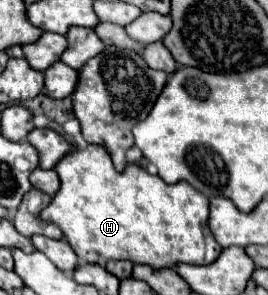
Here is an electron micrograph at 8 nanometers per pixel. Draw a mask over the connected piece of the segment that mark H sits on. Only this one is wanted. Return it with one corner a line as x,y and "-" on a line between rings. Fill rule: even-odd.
89,144
87,148
75,148
57,164
61,188
53,196
51,204
41,212
45,222
51,222
63,230
65,240
79,256
81,264
105,266
109,260
129,260
133,264
147,264
153,270
175,268
177,264
211,264
223,252
209,230
209,198
191,188
187,182
167,184
159,176
151,176
141,166
129,164
123,174
113,168
109,154
101,146

